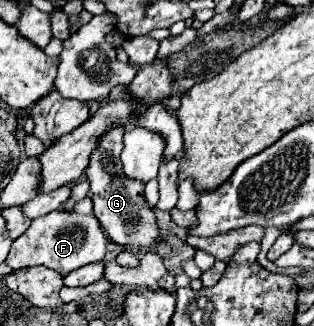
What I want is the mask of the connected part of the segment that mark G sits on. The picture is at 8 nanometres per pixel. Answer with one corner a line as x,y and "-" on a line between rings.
112,126
106,130
106,134
100,136
100,142
96,144
96,150
90,156
90,164
86,168
86,176
90,182
90,196
94,200
94,216
100,220
100,224
106,230
106,236
116,244
138,244
148,246
160,238
156,216
152,208
146,206
142,190
144,182
130,180
122,172
120,164
120,152
122,152
122,136
124,126

